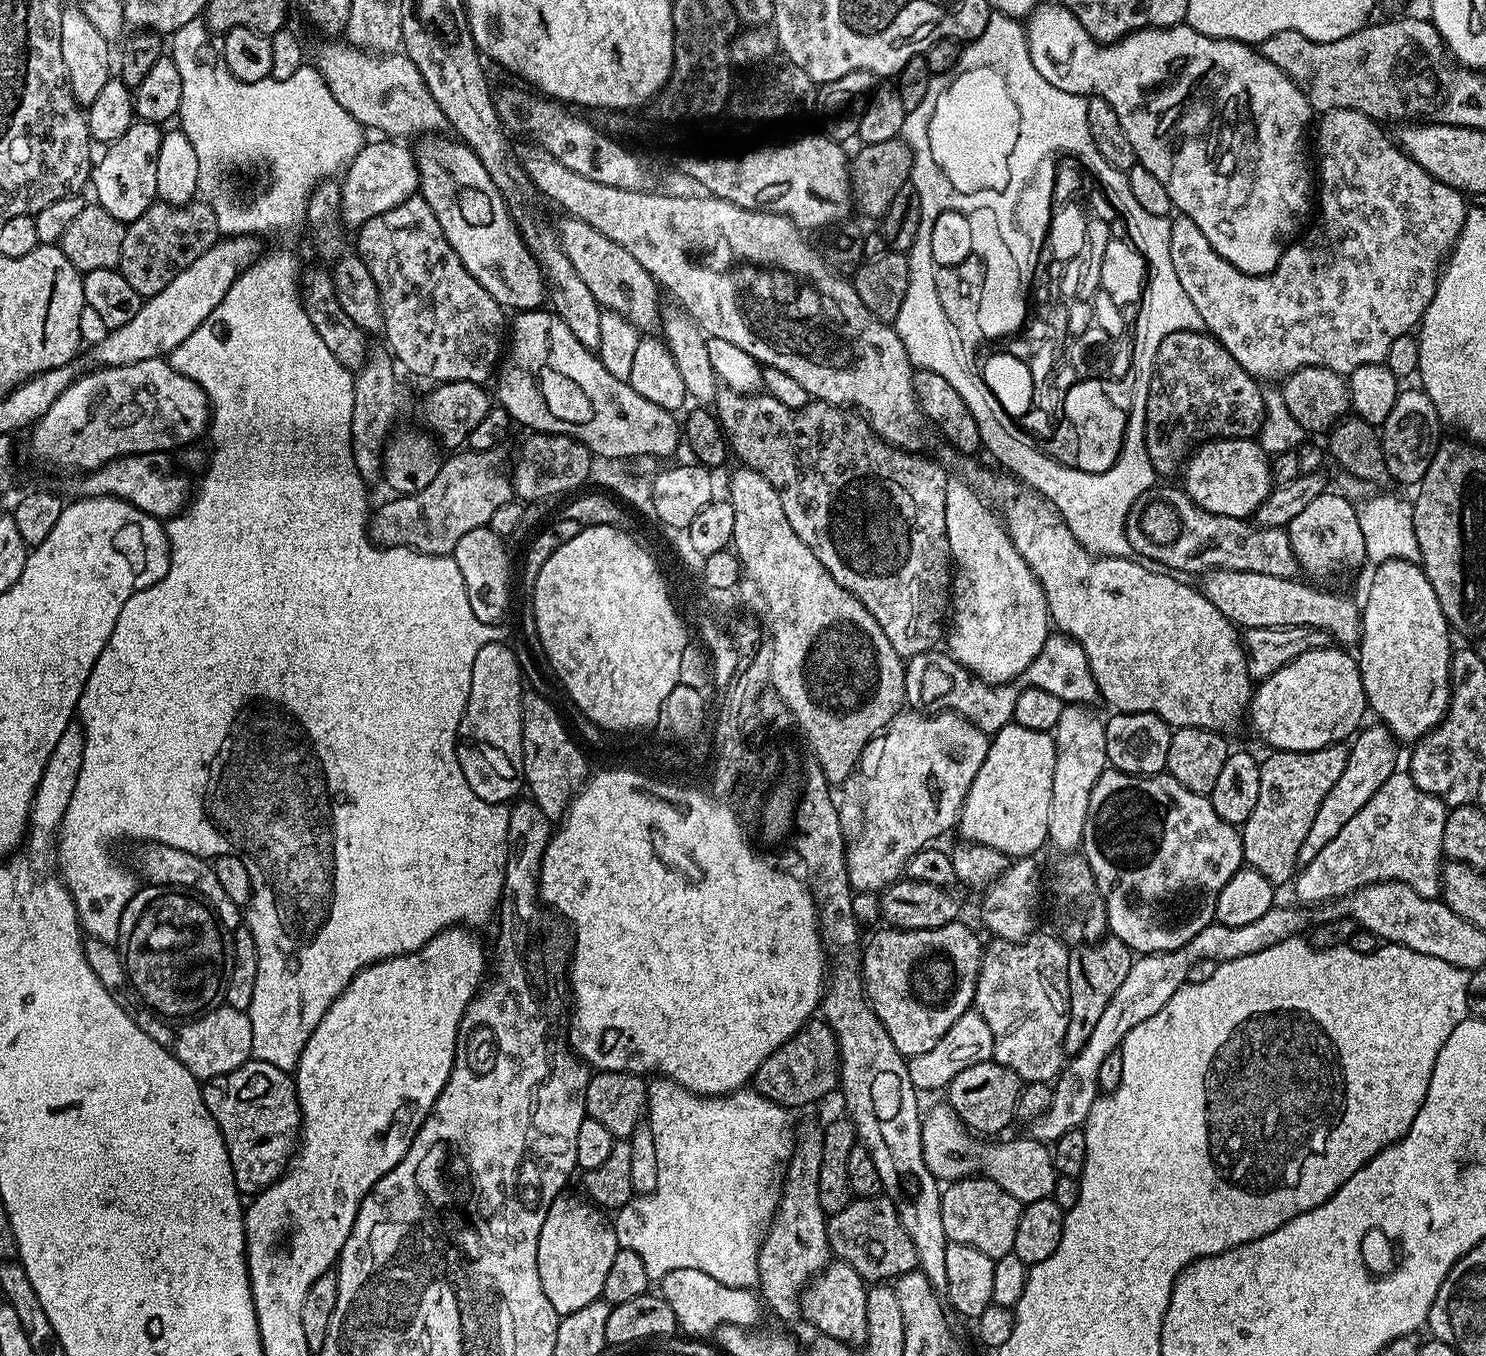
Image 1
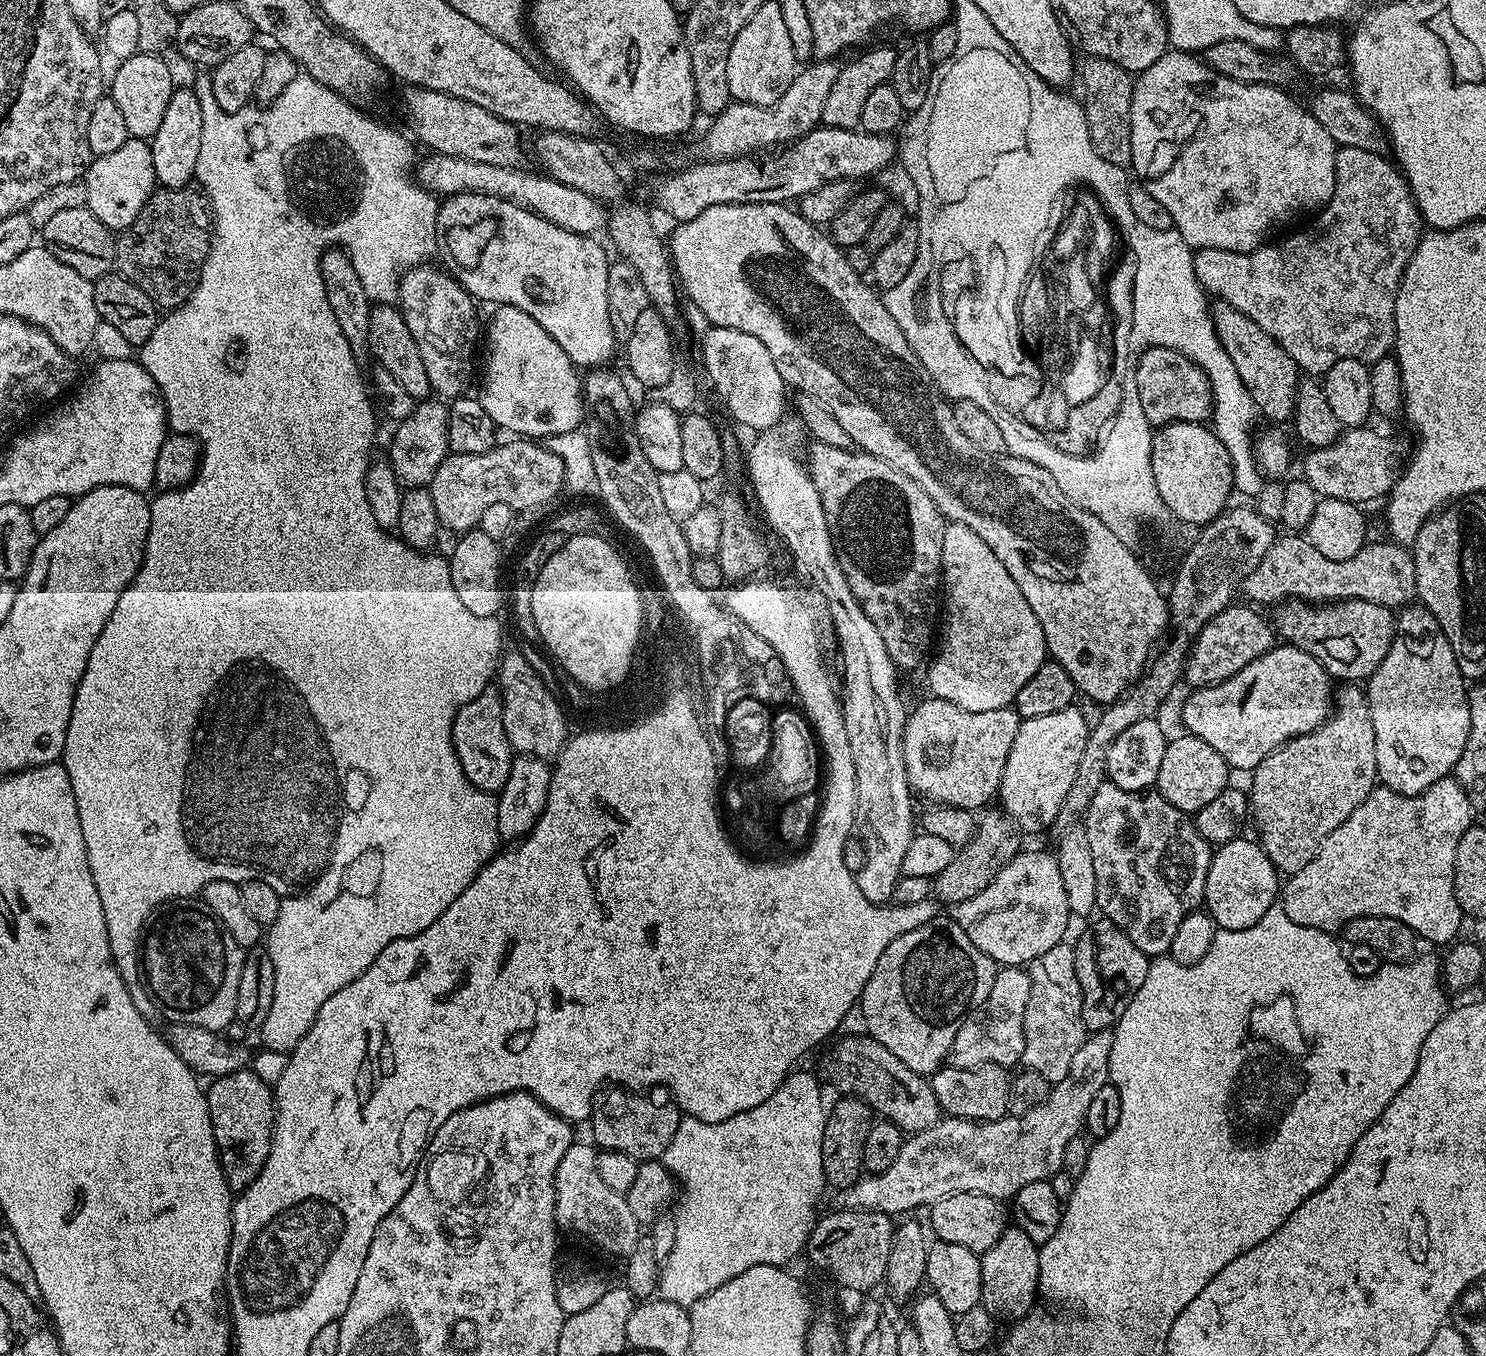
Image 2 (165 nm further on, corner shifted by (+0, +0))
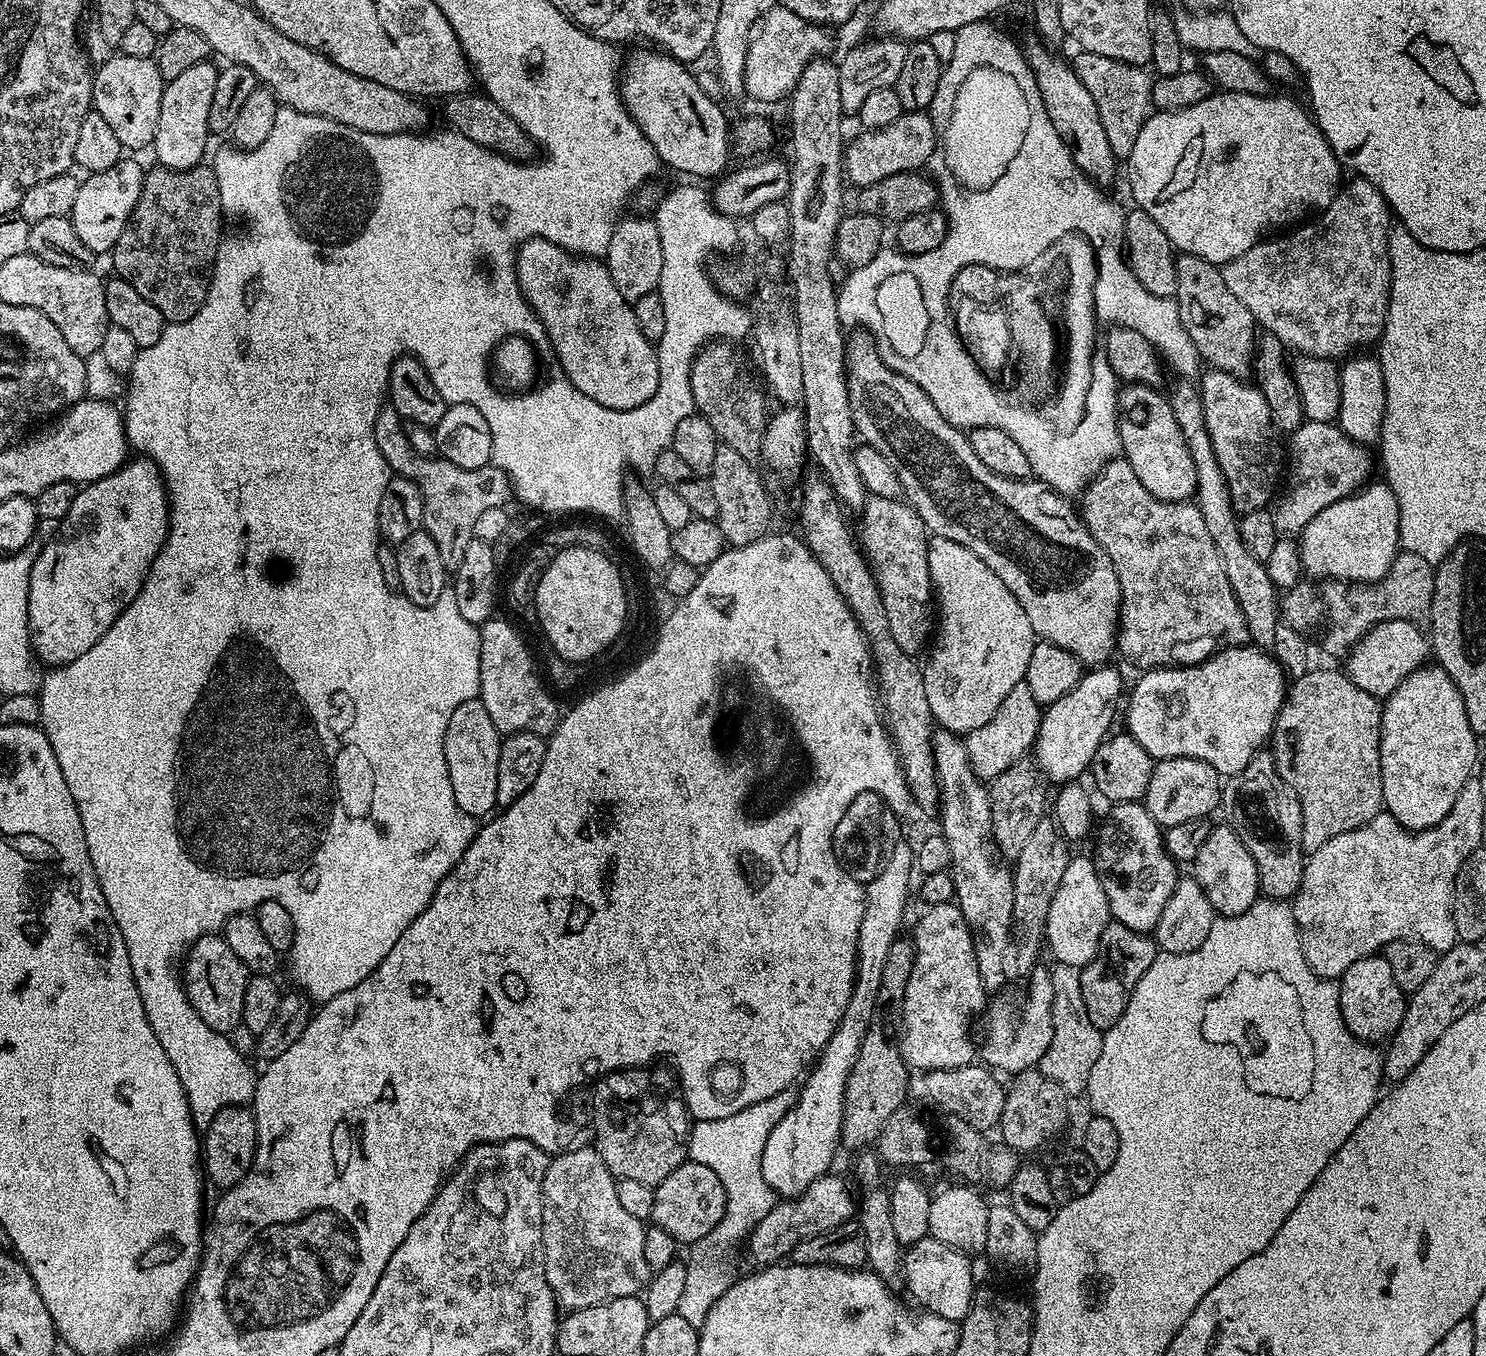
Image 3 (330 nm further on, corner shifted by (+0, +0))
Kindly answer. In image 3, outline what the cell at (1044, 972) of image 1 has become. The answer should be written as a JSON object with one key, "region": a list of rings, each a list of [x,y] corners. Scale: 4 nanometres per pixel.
{"region":[[[1053,963],[1050,968],[1054,982],[1054,1038],[1050,1042],[1050,1050],[1042,1054],[1038,1071],[1050,1078],[1050,1082],[1058,1082],[1062,1090],[1070,1098],[1087,1093],[1090,1082],[1090,1070],[1094,1070],[1094,1062],[1098,1062],[1098,1054],[1102,1054],[1104,1032],[1090,1022],[1090,1014],[1086,1014],[1086,1002],[1082,1002],[1082,982],[1080,969],[1065,964]]]}

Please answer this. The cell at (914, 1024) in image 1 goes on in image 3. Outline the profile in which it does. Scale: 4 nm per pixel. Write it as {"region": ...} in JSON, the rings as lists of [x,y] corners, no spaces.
{"region":[[[933,904],[927,911],[910,933],[916,953],[910,982],[906,982],[900,1053],[909,1069],[933,1072],[973,1063],[972,1019],[980,1007],[985,1007],[986,993],[972,945],[972,929],[960,913],[960,905]]]}

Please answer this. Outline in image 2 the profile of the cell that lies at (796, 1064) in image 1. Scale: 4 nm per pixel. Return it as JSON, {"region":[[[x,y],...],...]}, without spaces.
{"region":[[[867,1034],[839,1040],[835,1041],[837,1044],[829,1050],[824,1060],[823,1079],[828,1079],[840,1094],[861,1100],[877,1117],[898,1126],[905,1134],[922,1132],[941,1120],[940,1103],[938,1098],[934,1098],[931,1083],[910,1070],[906,1062],[894,1058],[894,1054],[890,1054],[882,1042]]]}

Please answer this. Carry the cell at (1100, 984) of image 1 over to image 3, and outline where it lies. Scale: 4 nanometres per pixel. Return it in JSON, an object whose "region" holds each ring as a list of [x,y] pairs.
{"region":[[[1109,922],[1106,930],[1102,930],[1100,945],[1096,951],[1096,956],[1089,964],[1085,964],[1080,969],[1080,981],[1082,982],[1082,1002],[1086,1002],[1086,1014],[1090,1014],[1090,1022],[1101,1030],[1107,1030],[1122,1018],[1122,1010],[1126,1010],[1128,1005],[1128,993],[1134,990],[1134,986],[1150,970],[1150,962],[1158,955],[1156,941],[1151,935],[1130,930],[1130,926],[1122,926],[1115,922]]]}

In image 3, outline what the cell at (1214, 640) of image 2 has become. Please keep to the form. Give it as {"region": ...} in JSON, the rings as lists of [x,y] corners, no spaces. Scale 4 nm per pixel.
{"region":[[[1123,458],[1109,460],[1100,473],[1088,481],[1088,485],[1079,493],[1078,511],[1080,518],[1090,530],[1090,534],[1102,546],[1102,550],[1110,558],[1114,566],[1114,574],[1118,576],[1120,587],[1120,618],[1116,630],[1116,652],[1124,655],[1134,667],[1139,670],[1149,668],[1179,668],[1186,664],[1201,664],[1206,658],[1210,658],[1221,648],[1235,648],[1249,643],[1246,618],[1242,618],[1242,610],[1234,598],[1234,590],[1230,586],[1230,580],[1226,578],[1226,570],[1222,566],[1222,558],[1218,558],[1218,550],[1210,530],[1206,526],[1206,518],[1200,512],[1199,503],[1186,500],[1163,500],[1154,498],[1142,482],[1138,482],[1138,474],[1130,470],[1128,461]]]}

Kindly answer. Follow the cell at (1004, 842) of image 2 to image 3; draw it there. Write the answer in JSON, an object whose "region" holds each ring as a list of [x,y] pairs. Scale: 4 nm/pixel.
{"region":[[[1028,758],[1010,766],[1010,770],[1002,770],[1002,774],[998,774],[996,779],[991,781],[988,797],[992,815],[992,834],[999,855],[1005,861],[1016,861],[1018,854],[1022,854],[1022,849],[1026,847],[1030,834],[1034,834],[1038,822],[1045,819],[1043,783],[1045,784],[1045,781],[1040,769]]]}

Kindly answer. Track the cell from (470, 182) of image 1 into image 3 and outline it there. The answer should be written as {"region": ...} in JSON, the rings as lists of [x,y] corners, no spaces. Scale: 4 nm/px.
{"region":[[[527,240],[516,250],[516,281],[520,293],[543,322],[547,343],[560,359],[563,379],[569,380],[586,398],[594,398],[610,410],[634,410],[642,406],[660,385],[660,357],[653,341],[642,334],[632,304],[614,286],[607,263],[577,256],[549,240]]]}

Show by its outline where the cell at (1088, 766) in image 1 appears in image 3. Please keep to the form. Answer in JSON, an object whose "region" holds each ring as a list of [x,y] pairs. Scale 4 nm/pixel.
{"region":[[[1073,855],[1062,873],[1062,882],[1058,882],[1058,890],[1054,890],[1054,902],[1050,902],[1050,914],[1044,927],[1046,948],[1052,951],[1051,959],[1058,964],[1083,968],[1095,958],[1102,930],[1106,930],[1109,922],[1106,890],[1102,890],[1095,859],[1091,855]]]}

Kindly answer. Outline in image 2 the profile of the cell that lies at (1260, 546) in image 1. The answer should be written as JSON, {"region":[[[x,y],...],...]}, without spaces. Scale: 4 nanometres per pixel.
{"region":[[[1284,534],[1284,537],[1281,535],[1276,538],[1266,551],[1262,562],[1259,562],[1244,580],[1242,592],[1245,592],[1253,600],[1249,601],[1256,606],[1261,606],[1260,604],[1279,606],[1289,600],[1307,600],[1310,604],[1331,604],[1338,600],[1365,600],[1399,610],[1411,605],[1417,599],[1414,562],[1411,551],[1405,545],[1395,542],[1365,543],[1364,547],[1358,550],[1358,554],[1335,560],[1326,558],[1326,554],[1321,554],[1307,538],[1300,534]]]}

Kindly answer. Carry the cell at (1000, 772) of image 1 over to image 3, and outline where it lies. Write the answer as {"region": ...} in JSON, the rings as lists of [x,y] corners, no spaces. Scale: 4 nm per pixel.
{"region":[[[1096,666],[1085,671],[1070,694],[1062,694],[1058,702],[1043,709],[1034,745],[1034,763],[1056,786],[1079,781],[1079,776],[1091,769],[1098,746],[1109,735],[1108,727],[1116,716],[1116,707],[1119,704],[1121,707],[1126,692],[1126,684],[1124,688],[1119,670],[1112,667]]]}

